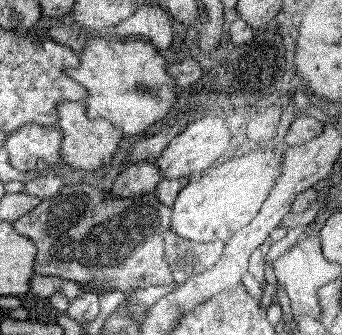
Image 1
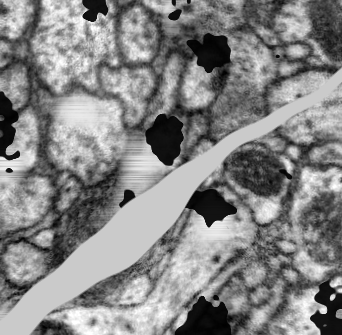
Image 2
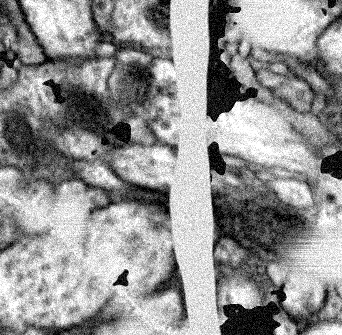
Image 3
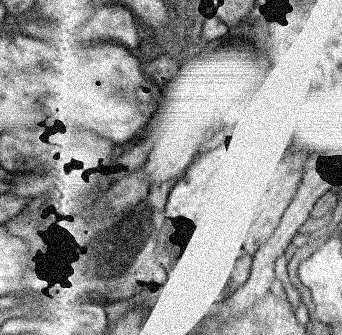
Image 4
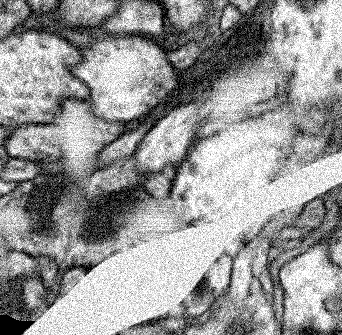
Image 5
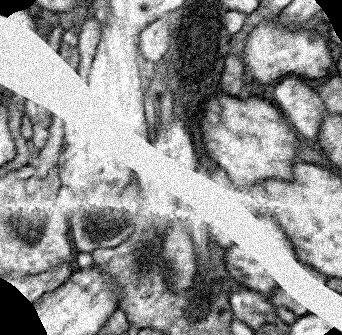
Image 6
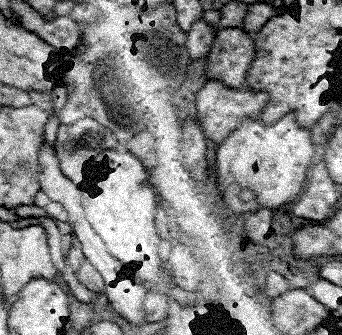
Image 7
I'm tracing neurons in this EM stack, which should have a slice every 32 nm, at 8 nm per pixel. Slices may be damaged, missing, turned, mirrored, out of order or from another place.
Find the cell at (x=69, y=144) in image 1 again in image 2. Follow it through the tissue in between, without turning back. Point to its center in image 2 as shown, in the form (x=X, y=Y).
(x=135, y=85)

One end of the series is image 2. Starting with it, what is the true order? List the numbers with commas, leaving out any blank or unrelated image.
2, 6, 3, 5, 7, 4, 1

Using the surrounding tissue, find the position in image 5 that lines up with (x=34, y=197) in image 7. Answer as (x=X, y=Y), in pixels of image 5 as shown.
(x=257, y=297)

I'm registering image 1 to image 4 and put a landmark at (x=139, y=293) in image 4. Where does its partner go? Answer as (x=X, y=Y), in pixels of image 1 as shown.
(x=136, y=287)

